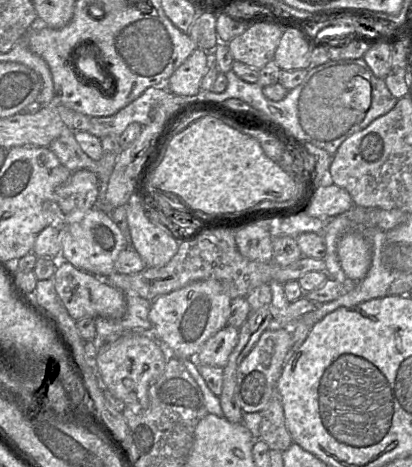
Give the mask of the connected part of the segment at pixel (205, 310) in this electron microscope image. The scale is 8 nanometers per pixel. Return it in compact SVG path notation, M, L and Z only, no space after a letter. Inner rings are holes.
M217 280L196 281L153 300L148 318L154 334L171 355L195 358L203 344L227 325L231 301Z

